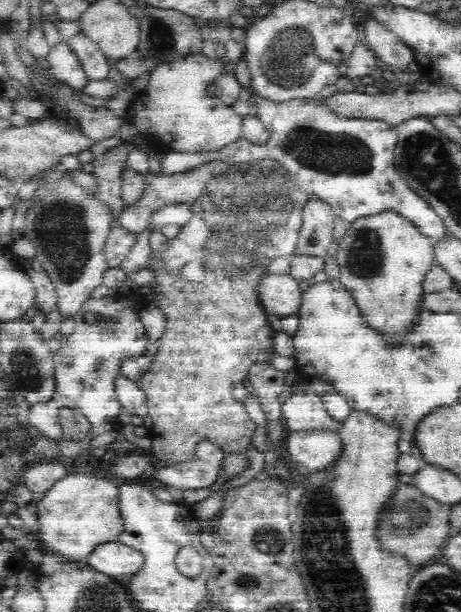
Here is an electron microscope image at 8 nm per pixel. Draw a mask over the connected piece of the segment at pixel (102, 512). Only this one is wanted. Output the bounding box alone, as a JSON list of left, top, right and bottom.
[33,470,124,564]

